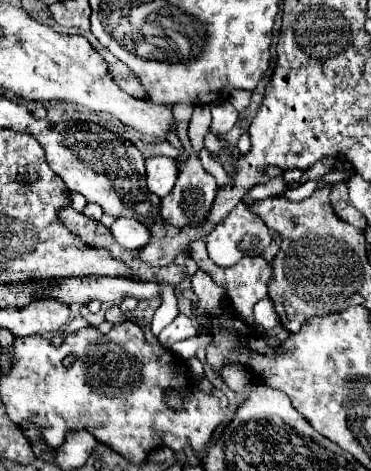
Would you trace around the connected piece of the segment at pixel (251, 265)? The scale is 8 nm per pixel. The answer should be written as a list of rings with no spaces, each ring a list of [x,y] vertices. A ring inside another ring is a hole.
[[[204,238],[194,240],[194,242],[188,246],[188,250],[190,250],[190,252],[188,252],[190,258],[198,264],[198,268],[200,268],[202,272],[206,272],[218,286],[222,286],[222,288],[226,290],[226,294],[228,294],[228,298],[230,298],[230,304],[232,304],[232,310],[236,312],[236,316],[238,316],[240,320],[252,324],[252,306],[254,306],[258,300],[262,300],[262,298],[268,296],[268,284],[270,284],[270,280],[272,280],[272,264],[266,262],[262,256],[254,256],[254,258],[248,256],[248,258],[240,260],[238,264],[234,264],[232,268],[222,268],[222,266],[214,264],[214,262],[208,258],[208,252],[204,252],[204,250],[206,250]]]

